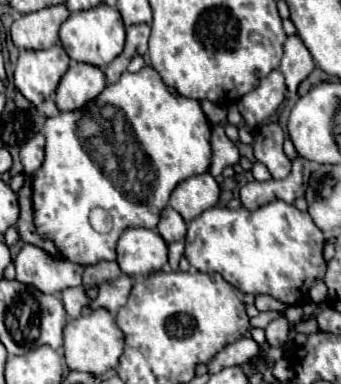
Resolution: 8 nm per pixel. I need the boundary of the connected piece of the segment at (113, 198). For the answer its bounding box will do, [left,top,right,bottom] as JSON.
[32,67,212,267]

